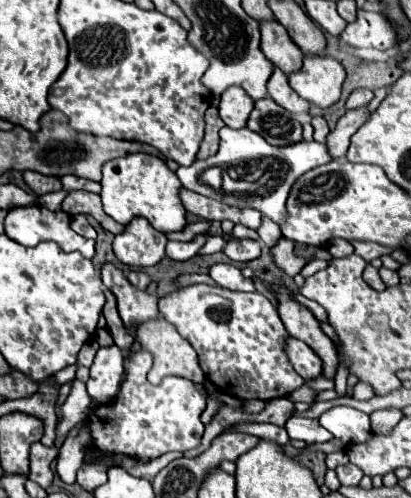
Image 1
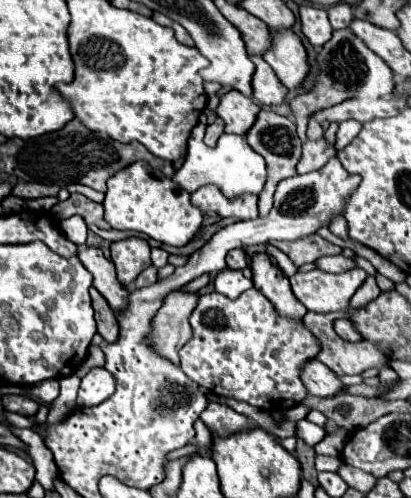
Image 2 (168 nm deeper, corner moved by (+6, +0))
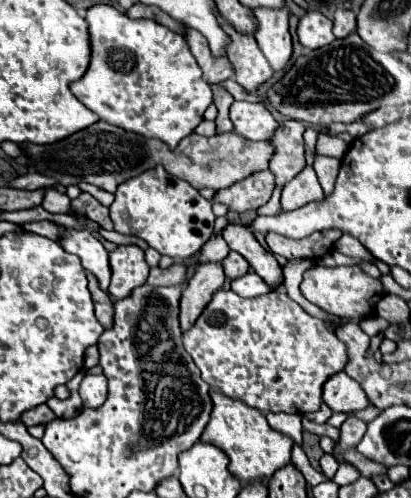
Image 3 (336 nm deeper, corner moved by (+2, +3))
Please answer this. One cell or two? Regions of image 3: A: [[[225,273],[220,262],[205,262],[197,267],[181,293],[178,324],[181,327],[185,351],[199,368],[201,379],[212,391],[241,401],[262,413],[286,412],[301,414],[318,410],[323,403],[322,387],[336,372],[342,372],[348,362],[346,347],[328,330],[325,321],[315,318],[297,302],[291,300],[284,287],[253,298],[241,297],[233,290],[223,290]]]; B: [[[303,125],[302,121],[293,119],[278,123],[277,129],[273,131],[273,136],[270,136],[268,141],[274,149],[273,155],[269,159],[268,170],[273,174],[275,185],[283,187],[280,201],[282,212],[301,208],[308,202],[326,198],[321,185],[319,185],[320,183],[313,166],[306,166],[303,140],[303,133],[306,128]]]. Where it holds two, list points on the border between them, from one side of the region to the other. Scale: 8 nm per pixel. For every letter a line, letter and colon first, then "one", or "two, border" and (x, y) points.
A: two, border (221, 289), (210, 298), (189, 329), (182, 333)
B: two, border (306, 167), (303, 167), (284, 187)

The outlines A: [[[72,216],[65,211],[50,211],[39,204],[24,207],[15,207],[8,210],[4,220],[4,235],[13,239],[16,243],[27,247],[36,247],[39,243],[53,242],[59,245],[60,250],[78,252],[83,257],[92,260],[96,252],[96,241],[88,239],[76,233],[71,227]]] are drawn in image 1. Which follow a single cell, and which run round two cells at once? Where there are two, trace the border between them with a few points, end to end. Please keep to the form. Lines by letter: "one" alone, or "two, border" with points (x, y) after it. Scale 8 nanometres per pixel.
A: one

